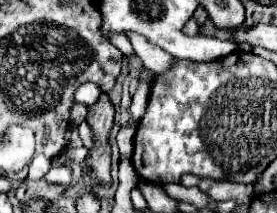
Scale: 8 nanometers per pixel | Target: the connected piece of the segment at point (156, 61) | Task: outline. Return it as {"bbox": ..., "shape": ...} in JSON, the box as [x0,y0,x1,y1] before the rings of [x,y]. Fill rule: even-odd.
{"bbox":[128,35,174,73],"shape":[[[128,35],[128,39],[130,39],[136,55],[142,59],[144,67],[148,67],[152,73],[166,71],[172,65],[172,61],[174,61],[172,55],[168,55],[166,51],[162,51],[158,47],[152,47],[146,39],[140,39],[140,35]]]}

